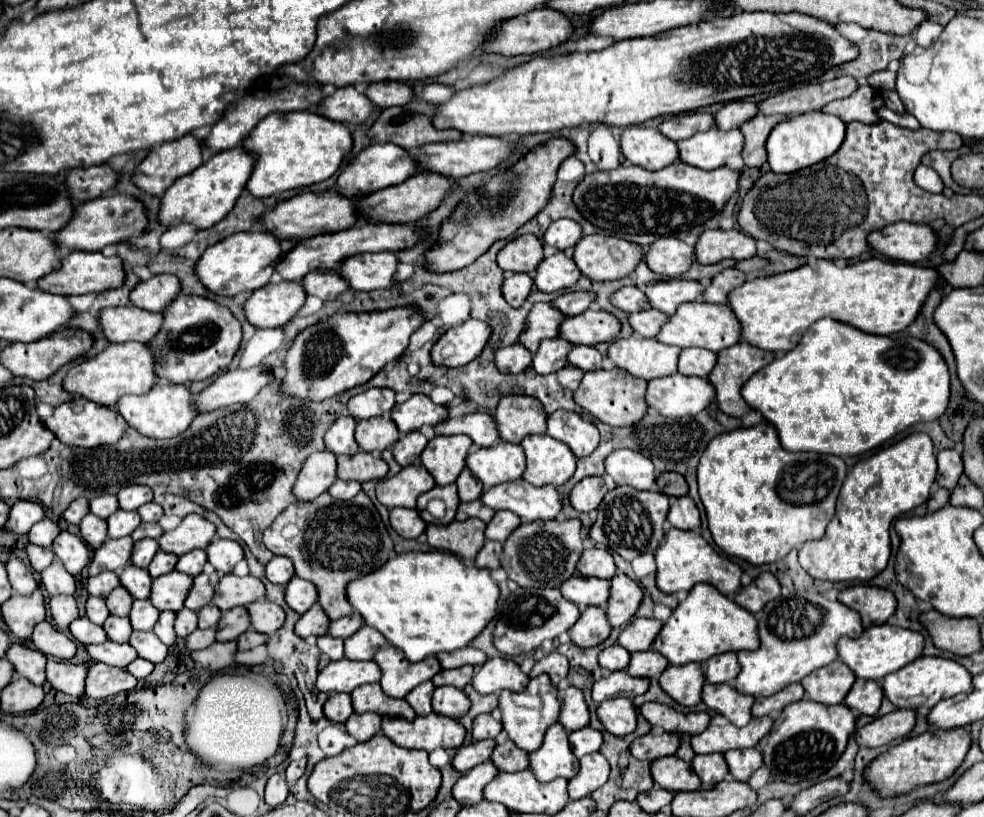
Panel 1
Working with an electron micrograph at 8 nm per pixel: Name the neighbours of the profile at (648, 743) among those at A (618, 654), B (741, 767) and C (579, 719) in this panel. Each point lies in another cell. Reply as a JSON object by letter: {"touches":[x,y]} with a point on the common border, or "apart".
{"A":"apart","B":"apart","C":"apart"}

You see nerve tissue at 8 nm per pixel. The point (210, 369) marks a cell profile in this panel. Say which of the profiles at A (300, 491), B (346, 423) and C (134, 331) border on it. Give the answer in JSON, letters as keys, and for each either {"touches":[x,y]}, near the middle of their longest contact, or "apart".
{"A":"apart","B":"apart","C":{"touches":[157,331]}}

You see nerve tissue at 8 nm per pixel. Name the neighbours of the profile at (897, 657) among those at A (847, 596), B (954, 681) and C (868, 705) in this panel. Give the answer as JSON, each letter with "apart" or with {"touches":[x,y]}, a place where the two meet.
{"A":{"touches":[875,625]},"B":{"touches":[901,667]},"C":{"touches":[868,680]}}

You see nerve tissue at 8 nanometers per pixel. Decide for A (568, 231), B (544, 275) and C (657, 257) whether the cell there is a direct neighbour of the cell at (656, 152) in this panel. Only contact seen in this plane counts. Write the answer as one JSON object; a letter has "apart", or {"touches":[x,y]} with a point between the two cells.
{"A":"apart","B":"apart","C":"apart"}

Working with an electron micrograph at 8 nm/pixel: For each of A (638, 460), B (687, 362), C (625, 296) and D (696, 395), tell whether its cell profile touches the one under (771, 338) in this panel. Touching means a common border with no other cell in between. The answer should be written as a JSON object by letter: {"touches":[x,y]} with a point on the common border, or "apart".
{"A":"apart","B":"apart","C":"apart","D":"apart"}

